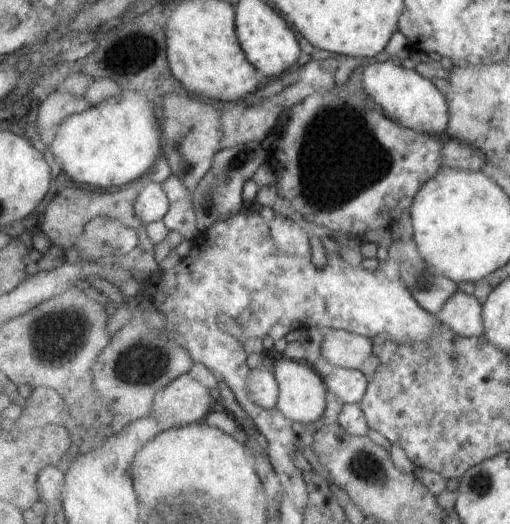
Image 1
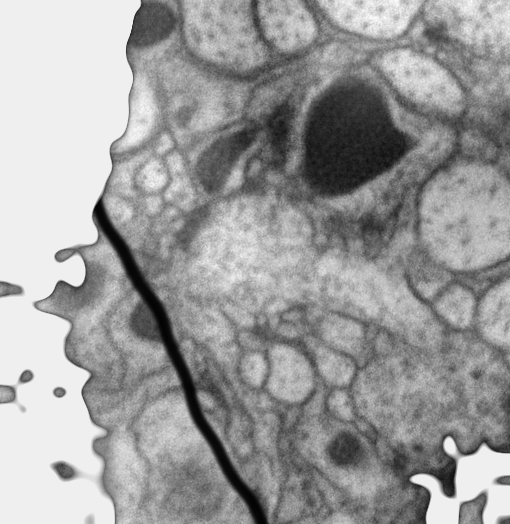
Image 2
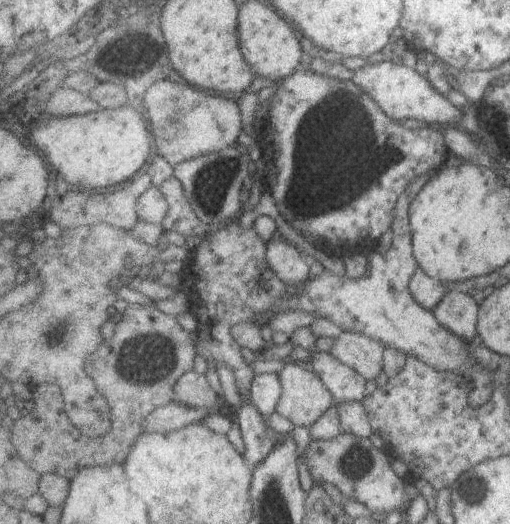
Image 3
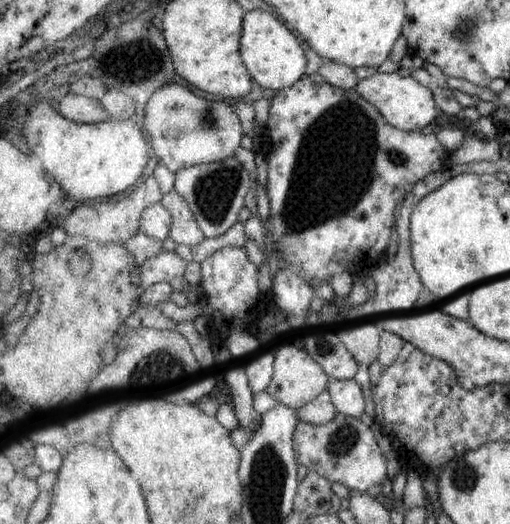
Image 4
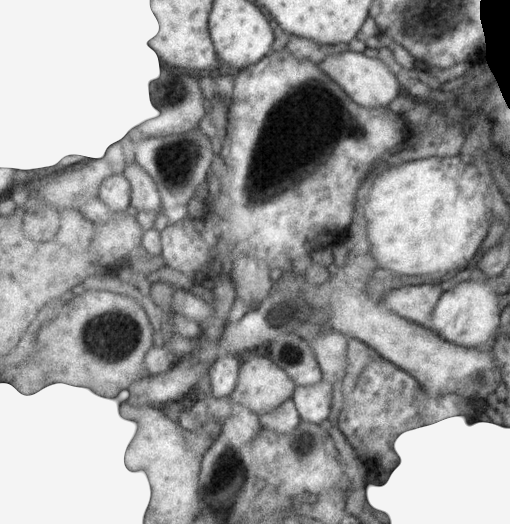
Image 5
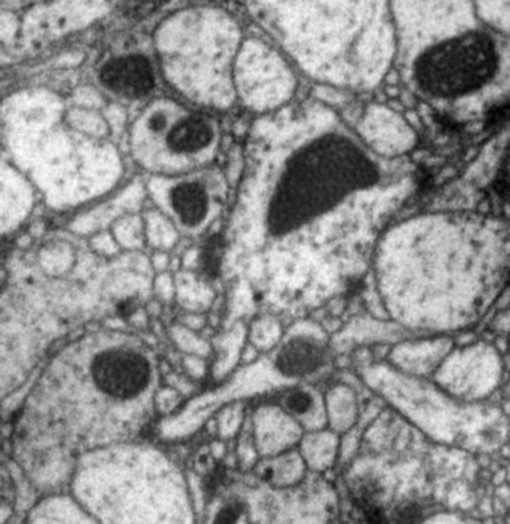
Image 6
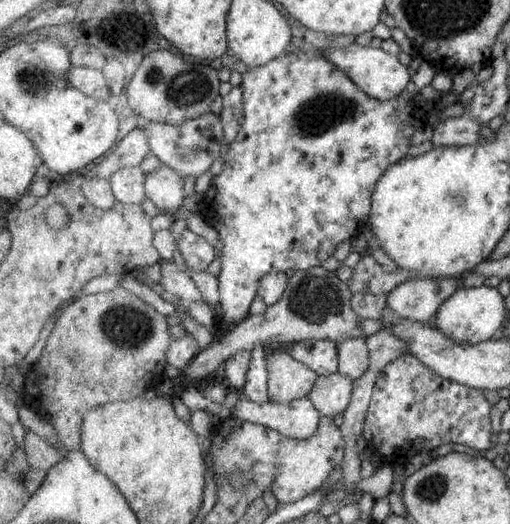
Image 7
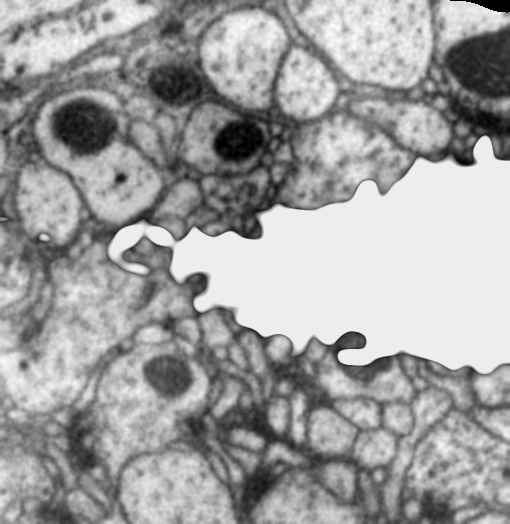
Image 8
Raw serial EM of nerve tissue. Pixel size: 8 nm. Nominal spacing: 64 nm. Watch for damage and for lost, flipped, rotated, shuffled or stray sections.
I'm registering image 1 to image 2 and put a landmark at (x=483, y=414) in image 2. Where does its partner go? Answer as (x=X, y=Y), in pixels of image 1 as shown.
(x=495, y=419)

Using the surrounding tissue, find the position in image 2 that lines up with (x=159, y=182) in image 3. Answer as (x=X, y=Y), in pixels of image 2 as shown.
(x=161, y=155)

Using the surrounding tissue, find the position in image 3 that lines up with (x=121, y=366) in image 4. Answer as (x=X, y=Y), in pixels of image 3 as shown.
(x=113, y=341)

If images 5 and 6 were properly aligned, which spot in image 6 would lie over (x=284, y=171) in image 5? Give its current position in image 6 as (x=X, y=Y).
(x=301, y=218)

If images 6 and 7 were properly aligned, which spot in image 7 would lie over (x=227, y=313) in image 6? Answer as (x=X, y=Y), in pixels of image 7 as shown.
(x=232, y=264)

